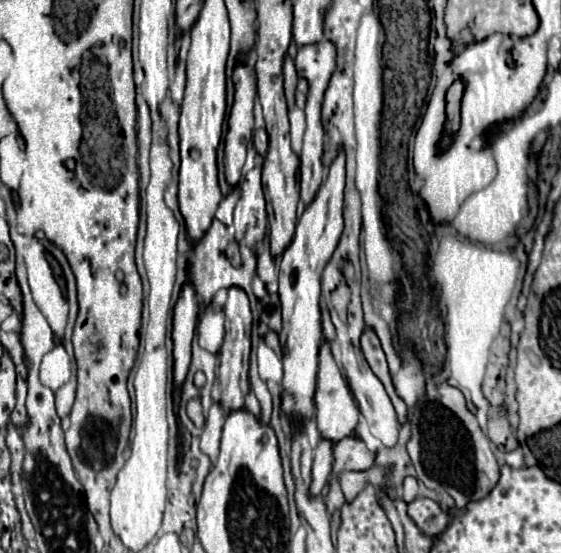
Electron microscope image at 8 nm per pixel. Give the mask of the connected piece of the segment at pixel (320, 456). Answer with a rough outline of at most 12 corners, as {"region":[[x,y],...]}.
{"region":[[332,440],[314,450],[310,496],[322,494],[332,472]]}

